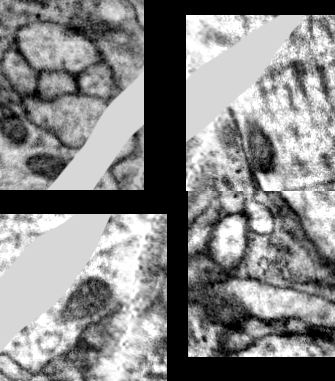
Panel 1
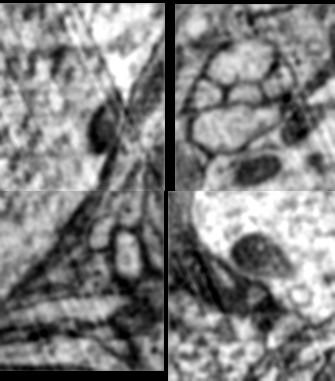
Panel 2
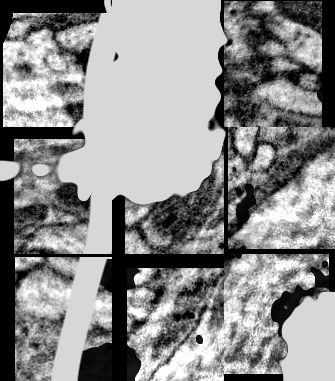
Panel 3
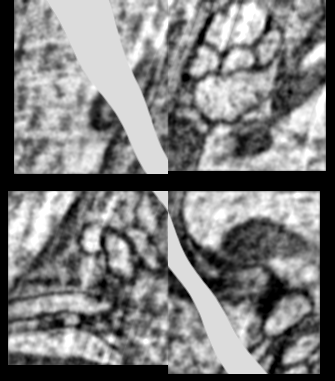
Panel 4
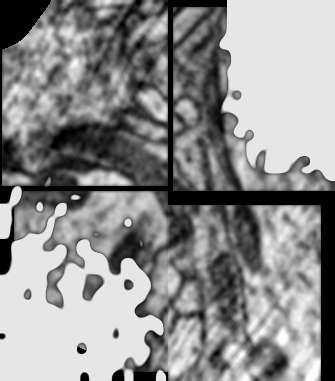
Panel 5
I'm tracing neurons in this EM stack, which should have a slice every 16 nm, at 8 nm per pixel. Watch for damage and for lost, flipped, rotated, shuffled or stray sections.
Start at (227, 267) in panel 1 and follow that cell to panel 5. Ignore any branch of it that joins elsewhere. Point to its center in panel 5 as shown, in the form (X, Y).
(158, 107)

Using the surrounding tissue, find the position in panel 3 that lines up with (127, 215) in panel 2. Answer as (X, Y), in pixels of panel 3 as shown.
(236, 165)

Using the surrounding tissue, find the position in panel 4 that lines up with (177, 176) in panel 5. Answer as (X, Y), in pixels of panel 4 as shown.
(145, 198)

